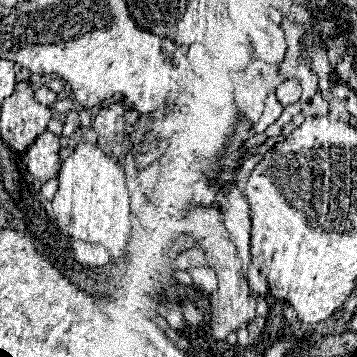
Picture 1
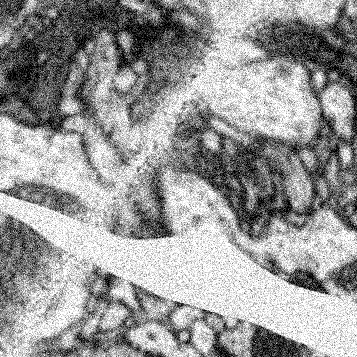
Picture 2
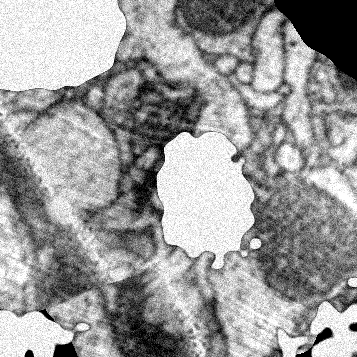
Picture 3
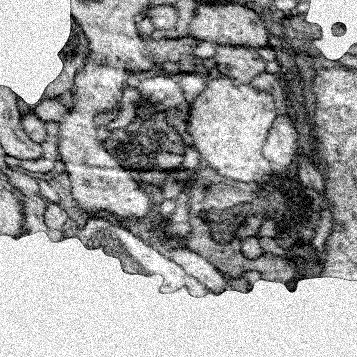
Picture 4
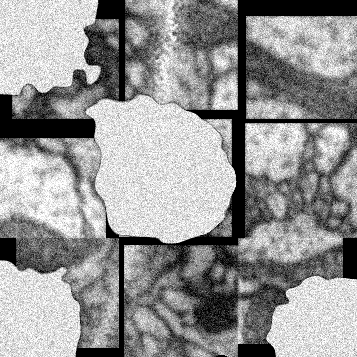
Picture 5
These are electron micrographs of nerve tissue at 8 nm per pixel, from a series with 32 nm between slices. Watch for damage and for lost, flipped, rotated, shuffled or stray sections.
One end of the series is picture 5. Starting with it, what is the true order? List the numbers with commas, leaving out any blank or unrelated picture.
5, 1, 2, 3, 4

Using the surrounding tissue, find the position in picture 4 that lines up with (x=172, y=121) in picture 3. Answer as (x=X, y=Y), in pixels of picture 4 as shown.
(x=135, y=144)

